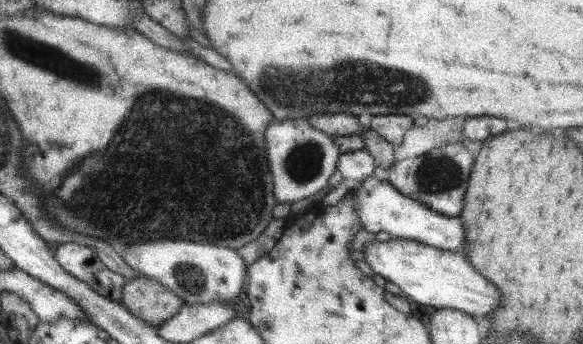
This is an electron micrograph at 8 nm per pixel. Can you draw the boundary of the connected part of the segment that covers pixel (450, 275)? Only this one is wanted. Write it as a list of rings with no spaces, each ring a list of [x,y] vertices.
[[[392,238],[378,242],[376,239],[364,243],[364,262],[374,274],[400,288],[411,304],[422,304],[428,308],[440,307],[462,311],[482,324],[488,313],[492,313],[500,300],[500,292],[492,282],[476,273],[464,254],[437,249],[413,240]]]

